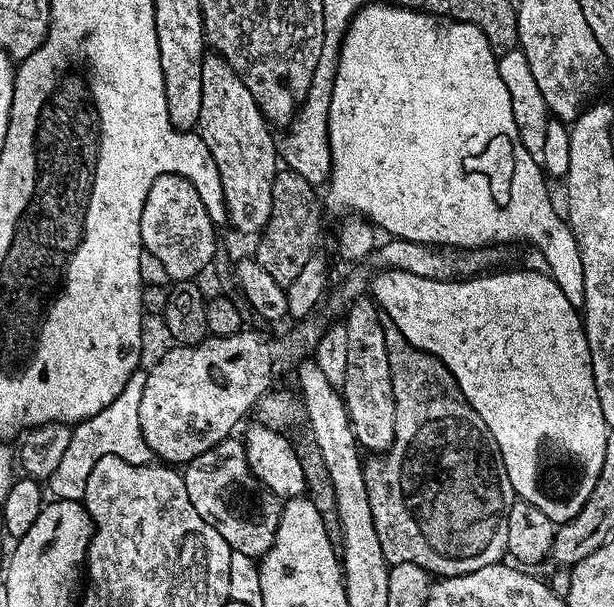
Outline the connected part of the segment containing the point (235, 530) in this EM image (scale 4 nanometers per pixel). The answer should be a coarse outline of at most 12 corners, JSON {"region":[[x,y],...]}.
{"region":[[230,437],[184,464],[195,513],[229,547],[269,552],[283,499]]}

